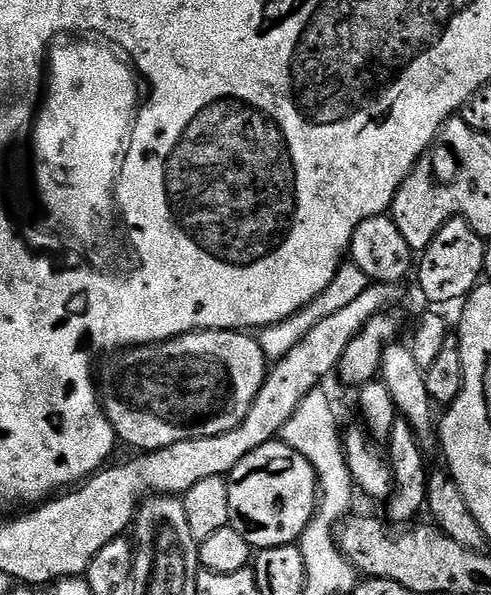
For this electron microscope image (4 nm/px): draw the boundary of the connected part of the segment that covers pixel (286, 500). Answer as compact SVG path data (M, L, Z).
M282 442L266 444L241 458L229 474L227 485L231 524L255 550L295 544L317 511L317 481L313 466L297 454L297 450Z

